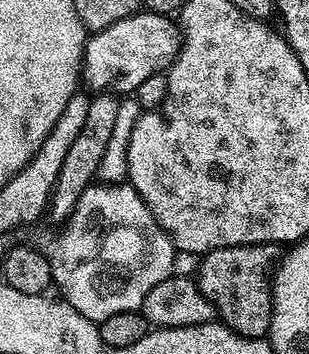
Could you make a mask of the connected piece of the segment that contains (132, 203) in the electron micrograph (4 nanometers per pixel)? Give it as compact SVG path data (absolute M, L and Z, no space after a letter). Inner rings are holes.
M94 182L83 192L83 198L79 198L77 209L65 226L67 227L65 233L57 240L57 249L51 252L51 263L53 284L61 287L60 295L65 303L79 310L83 318L100 322L111 318L111 314L144 309L147 294L151 294L151 290L159 286L161 279L174 275L173 239L159 226L155 214L147 214L147 210L143 210L143 205L145 205L143 198L128 182L120 184ZM119 224L131 224L133 230L143 230L145 236L151 236L151 238L133 238L129 246L131 244L141 246L141 258L144 263L153 264L157 260L158 273L136 273L136 269L131 266L127 270L121 270L119 258L103 254L105 244L111 242L111 234L115 234L115 244L117 244Z

